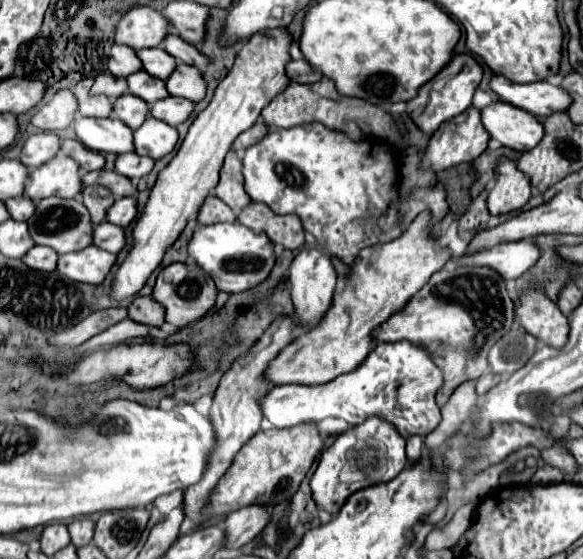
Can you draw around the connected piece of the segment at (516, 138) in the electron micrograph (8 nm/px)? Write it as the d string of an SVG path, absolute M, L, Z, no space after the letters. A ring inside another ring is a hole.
M494 102L482 108L482 122L494 140L518 152L532 150L544 138L542 122L508 102Z

